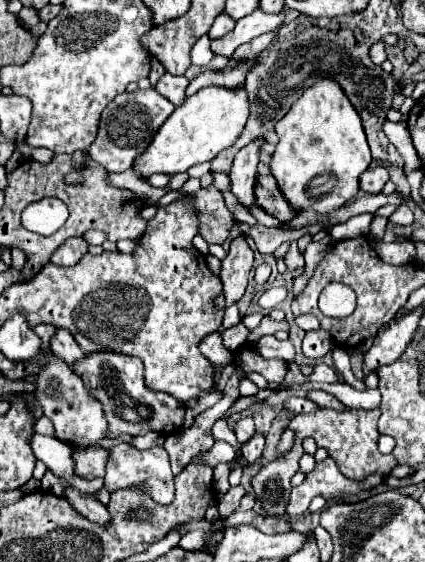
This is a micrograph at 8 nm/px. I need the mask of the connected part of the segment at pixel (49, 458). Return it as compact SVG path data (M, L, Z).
M35 434L33 440L31 440L31 446L33 446L37 460L41 460L59 480L63 480L65 486L71 486L77 492L91 496L91 498L95 498L95 494L103 488L103 478L95 478L89 481L75 474L73 448L69 444L57 440L57 438L51 438L51 436Z

